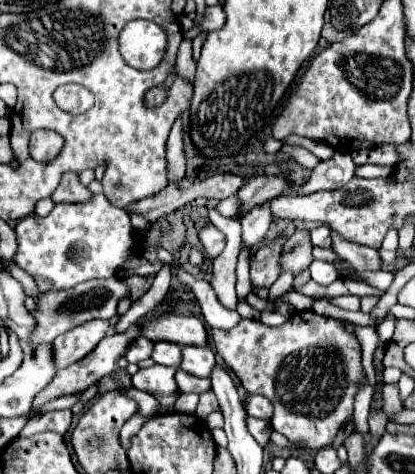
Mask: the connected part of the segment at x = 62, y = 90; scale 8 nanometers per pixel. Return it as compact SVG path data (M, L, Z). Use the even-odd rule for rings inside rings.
M61 85L55 95L55 103L67 113L85 113L93 105L93 95L81 85Z

